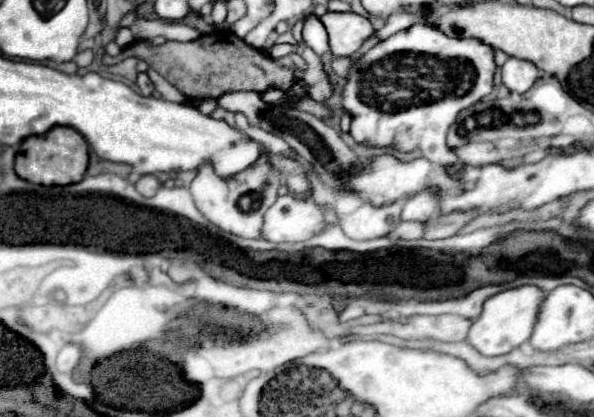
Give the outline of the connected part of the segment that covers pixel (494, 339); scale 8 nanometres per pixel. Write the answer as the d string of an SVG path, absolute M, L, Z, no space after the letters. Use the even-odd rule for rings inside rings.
M522 285L512 287L506 291L500 291L492 297L488 297L482 305L482 313L474 319L468 335L470 343L482 353L482 355L504 355L512 351L514 347L522 345L530 339L534 331L534 321L538 321L538 305L542 305L542 297L546 297L546 291L542 291L536 285Z

